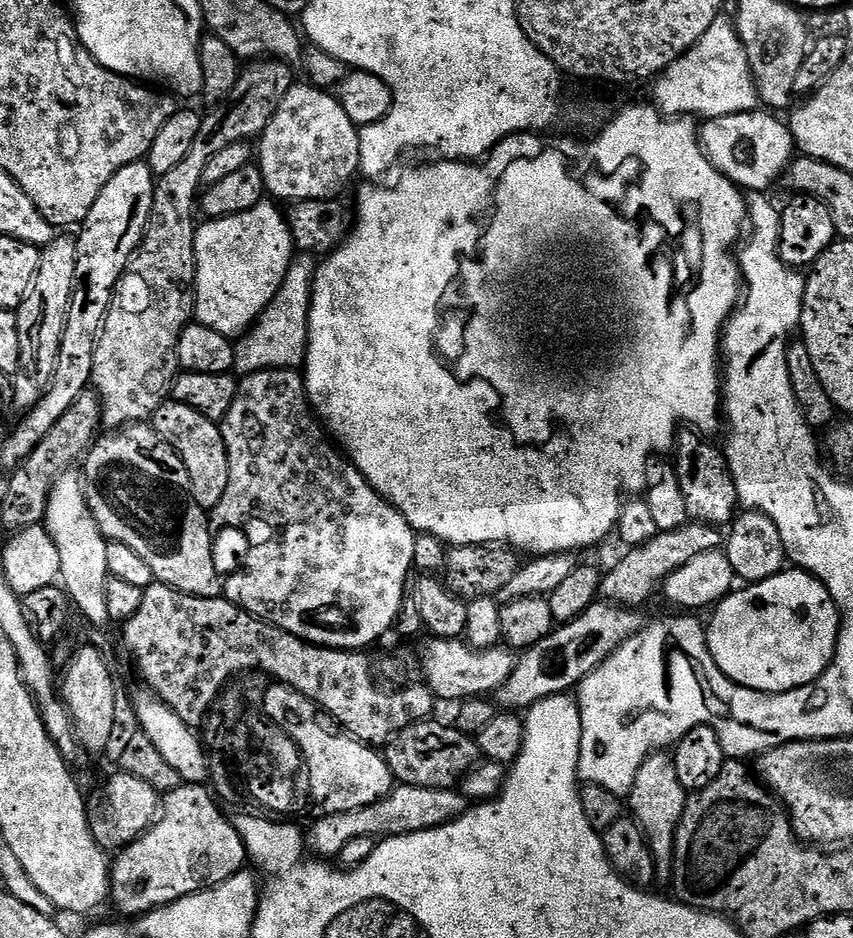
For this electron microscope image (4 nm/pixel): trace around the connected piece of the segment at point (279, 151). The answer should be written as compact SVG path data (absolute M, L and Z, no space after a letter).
M308 82L303 83L293 83L282 102L278 102L274 118L270 118L266 130L258 137L258 167L264 178L267 195L277 196L272 198L277 201L288 200L292 204L339 197L339 192L360 172L358 125L346 118L346 110L342 110L339 99L331 91L313 88Z

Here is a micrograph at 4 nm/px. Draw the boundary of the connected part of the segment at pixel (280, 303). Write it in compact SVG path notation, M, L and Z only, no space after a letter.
M311 254L297 255L268 309L235 341L235 371L241 377L255 372L271 372L278 368L296 370L303 365L304 356L308 353L308 319L312 301L312 280L316 277L317 263L317 257Z

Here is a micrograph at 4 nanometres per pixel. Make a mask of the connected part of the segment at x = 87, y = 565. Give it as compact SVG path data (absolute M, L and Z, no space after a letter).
M70 470L56 480L47 502L47 514L44 519L47 529L59 550L61 583L71 597L75 609L98 628L111 623L108 612L107 584L110 579L106 566L106 550L109 543L102 536L100 527L85 498L81 475Z

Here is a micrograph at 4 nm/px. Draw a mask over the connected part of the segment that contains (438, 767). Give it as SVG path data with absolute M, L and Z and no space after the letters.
M436 718L421 720L402 730L383 749L384 761L400 784L423 788L451 788L459 785L481 759L480 748L473 737L460 732L451 723L439 724Z

